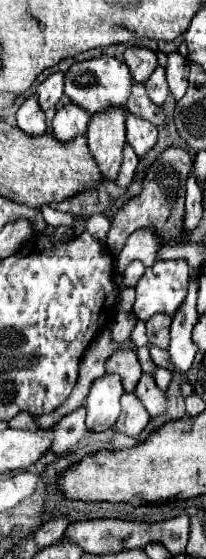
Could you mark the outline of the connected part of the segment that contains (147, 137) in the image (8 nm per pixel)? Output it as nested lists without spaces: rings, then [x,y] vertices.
[[[128,114],[126,116],[126,140],[134,148],[138,158],[144,158],[158,140],[158,130],[148,120]]]

